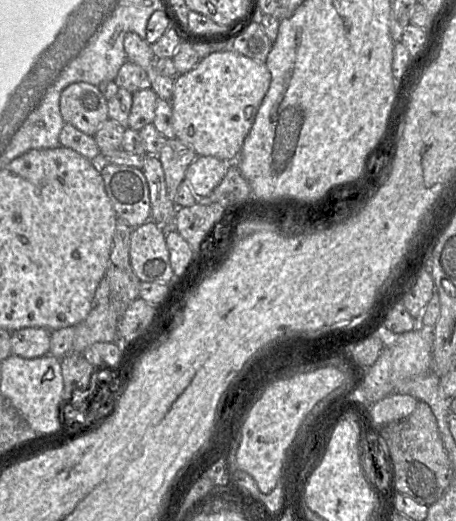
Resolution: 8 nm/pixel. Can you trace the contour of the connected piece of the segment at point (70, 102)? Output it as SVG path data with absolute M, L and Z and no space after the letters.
M76 82L63 89L60 113L65 123L94 136L109 119L107 100L100 89L86 82Z

